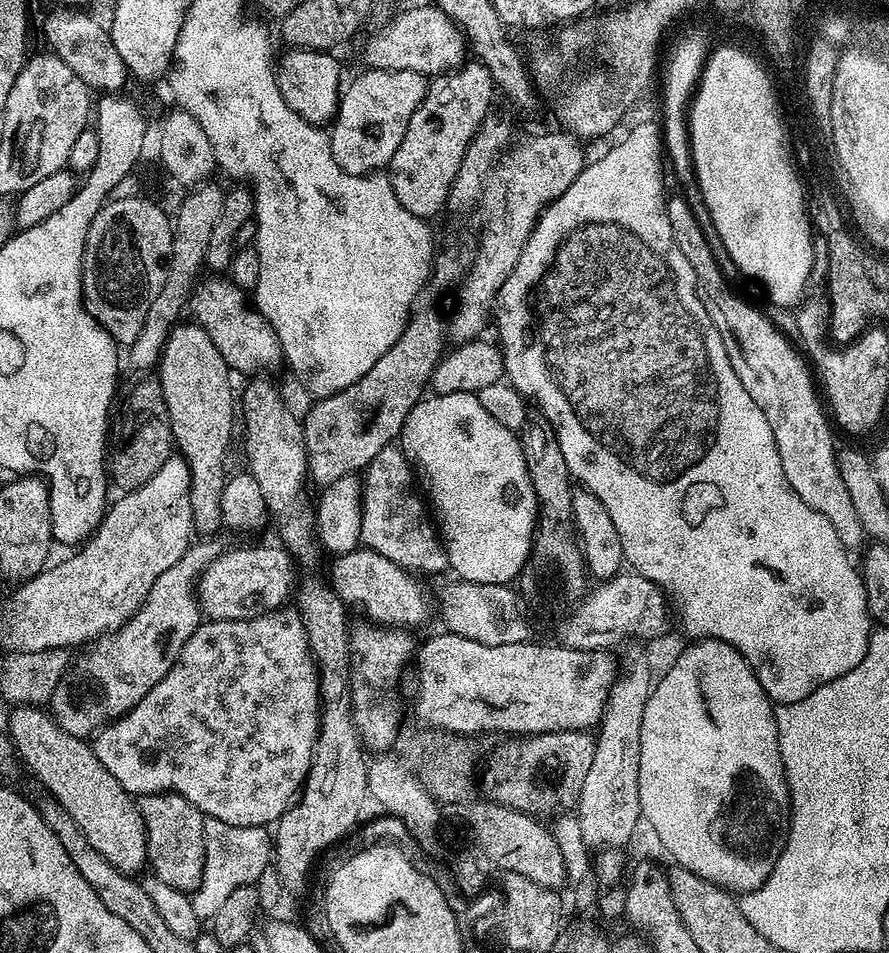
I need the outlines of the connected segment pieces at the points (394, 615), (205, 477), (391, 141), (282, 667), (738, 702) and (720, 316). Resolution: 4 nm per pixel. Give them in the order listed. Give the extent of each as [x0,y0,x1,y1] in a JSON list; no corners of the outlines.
[[330,546,428,630],[158,322,234,538],[330,68,429,176],[91,606,320,827],[638,640,792,894],[667,195,866,549]]

